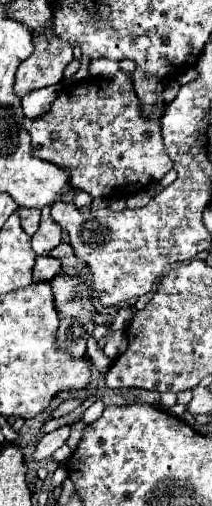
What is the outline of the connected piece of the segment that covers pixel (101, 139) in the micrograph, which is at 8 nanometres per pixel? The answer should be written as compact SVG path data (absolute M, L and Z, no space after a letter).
M118 70L114 78L68 84L50 110L40 118L26 118L24 128L32 136L32 154L68 170L74 190L84 190L92 198L126 198L148 182L158 182L174 166L160 134L162 114L142 114L142 100L132 88L130 74Z

